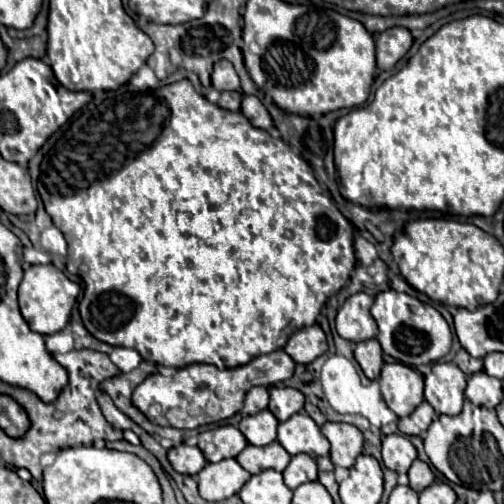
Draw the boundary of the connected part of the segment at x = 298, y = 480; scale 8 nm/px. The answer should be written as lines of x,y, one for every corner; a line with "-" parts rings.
304,453
294,455
290,465
284,469
284,483
290,489
296,489
298,485
308,483
308,481
316,481
316,479
318,479
316,461
310,455
304,455

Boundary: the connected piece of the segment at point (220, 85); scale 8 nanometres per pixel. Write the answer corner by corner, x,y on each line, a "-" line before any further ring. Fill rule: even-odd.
220,59
212,71
212,85
218,91
240,91
240,79
228,59

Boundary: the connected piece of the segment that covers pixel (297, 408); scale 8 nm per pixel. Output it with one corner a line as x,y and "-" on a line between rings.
270,387
268,409
278,421
286,421
304,409
304,395
294,387

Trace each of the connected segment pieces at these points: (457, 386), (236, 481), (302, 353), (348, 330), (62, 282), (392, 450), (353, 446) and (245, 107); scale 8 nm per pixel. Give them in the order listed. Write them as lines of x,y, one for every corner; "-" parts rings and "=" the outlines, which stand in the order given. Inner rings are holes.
434,363
430,375
424,379
424,399
436,409
436,413
456,415
464,403
466,375
454,363
=
226,459
220,463
208,463
200,473
198,473
198,487
200,495
206,501
220,503
232,495
236,495
242,485
250,479
252,475
236,463
236,459
=
310,325
304,329
298,329
288,343
284,345
284,351
292,357
294,363
312,363
316,357
320,357
322,353
328,351
328,343
326,343
326,335
320,329
320,325
=
356,293
344,301
336,313
336,331
348,341
366,341
376,335
376,321
370,315
374,299
368,293
=
52,263
28,267
24,271
24,279
18,287
18,301
20,301
22,317
26,319
30,329
40,333
40,335
58,333
68,325
70,313
72,313
72,307
74,307
78,295
80,295
80,285
76,281
70,281
=
386,435
382,441
382,461
396,473
406,473
416,459
416,447
404,435
=
324,423
322,433
330,441
330,459
334,465
352,467
356,457
362,453
364,435
356,425
350,423
=
244,95
242,97
242,115
254,125
254,127
260,127
260,129
270,129
272,127
272,119
266,111
266,107
260,103
258,97
254,95

